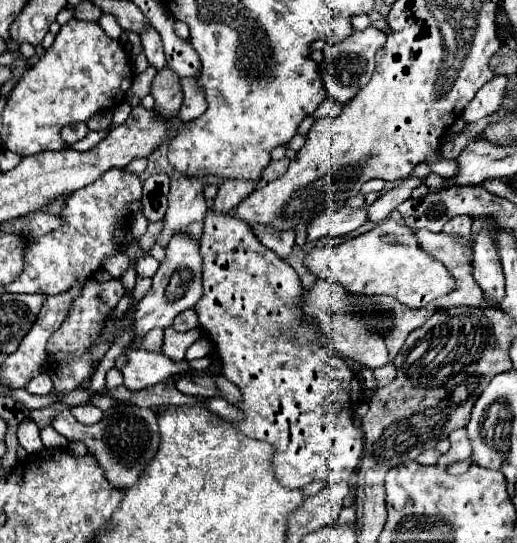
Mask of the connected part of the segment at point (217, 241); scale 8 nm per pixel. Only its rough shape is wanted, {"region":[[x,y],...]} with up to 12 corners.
{"region":[[205,214],[193,306],[287,488],[347,480],[361,380],[295,270]]}

